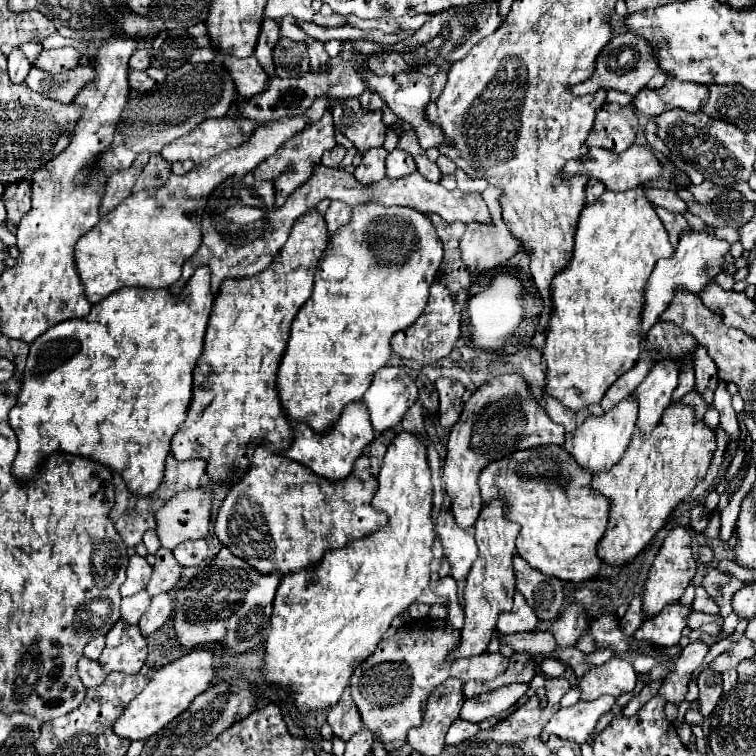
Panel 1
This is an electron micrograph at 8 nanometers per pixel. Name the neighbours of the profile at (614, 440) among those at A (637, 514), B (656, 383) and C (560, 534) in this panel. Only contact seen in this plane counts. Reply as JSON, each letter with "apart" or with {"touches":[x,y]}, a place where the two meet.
{"A":{"touches":[619,459]},"B":{"touches":[637,412]},"C":{"touches":[577,462]}}

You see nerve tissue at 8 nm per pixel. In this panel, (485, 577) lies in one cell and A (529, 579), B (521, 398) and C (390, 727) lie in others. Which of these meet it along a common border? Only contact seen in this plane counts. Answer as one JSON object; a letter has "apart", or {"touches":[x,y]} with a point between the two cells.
{"A":{"touches":[514,572]},"B":{"touches":[478,515]},"C":{"touches":[460,658]}}

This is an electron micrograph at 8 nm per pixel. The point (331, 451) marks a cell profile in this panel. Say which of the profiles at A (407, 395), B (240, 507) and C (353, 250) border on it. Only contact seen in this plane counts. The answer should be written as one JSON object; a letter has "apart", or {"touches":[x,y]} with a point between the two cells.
{"A":{"touches":[368,417]},"B":{"touches":[322,476]},"C":{"touches":[331,427]}}

